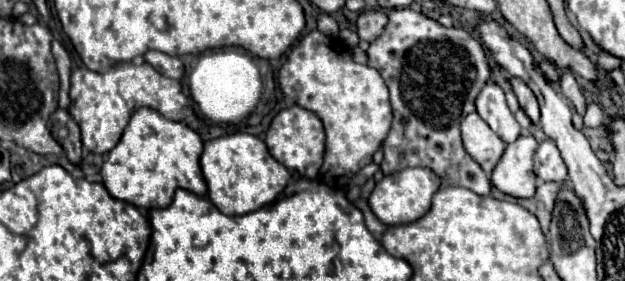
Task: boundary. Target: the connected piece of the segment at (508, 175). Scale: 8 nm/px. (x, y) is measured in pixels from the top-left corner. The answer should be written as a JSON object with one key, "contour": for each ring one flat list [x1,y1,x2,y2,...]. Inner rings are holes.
{"contour":[[520,136,508,144,492,172,492,186,514,198,532,198,536,190,536,176,532,172,536,148,534,136]]}

